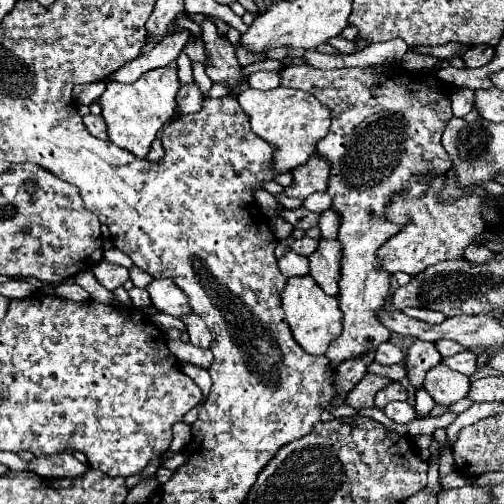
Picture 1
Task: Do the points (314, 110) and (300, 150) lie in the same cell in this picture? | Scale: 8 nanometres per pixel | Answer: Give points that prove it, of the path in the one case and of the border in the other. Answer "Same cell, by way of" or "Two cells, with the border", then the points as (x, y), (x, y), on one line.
Same cell, by way of (296, 130)

